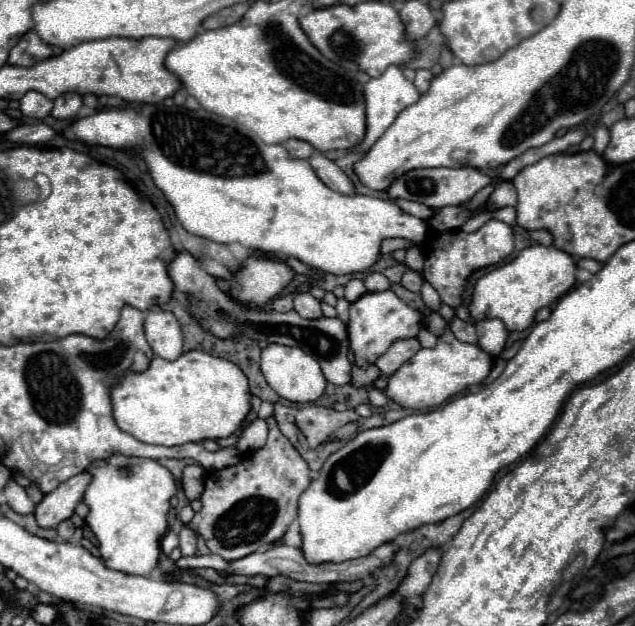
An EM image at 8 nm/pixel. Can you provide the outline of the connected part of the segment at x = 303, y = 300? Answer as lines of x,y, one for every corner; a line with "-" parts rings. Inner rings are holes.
302,292
302,294
294,296
294,310
302,318
308,318
308,320
318,320
318,318
324,316
322,308
320,308
320,302
310,292

